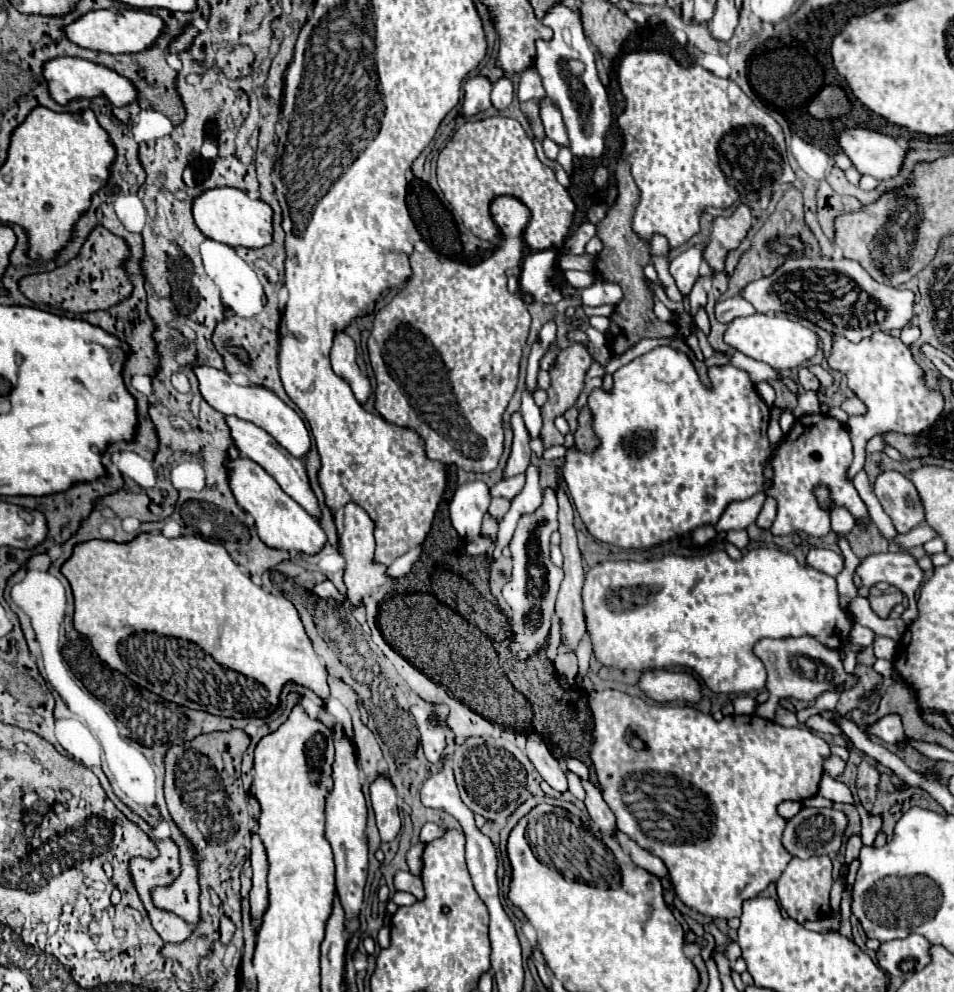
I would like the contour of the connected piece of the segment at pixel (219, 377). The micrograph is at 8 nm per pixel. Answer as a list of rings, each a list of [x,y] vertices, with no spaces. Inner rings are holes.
[[[208,365],[194,367],[194,373],[198,377],[202,397],[208,401],[210,407],[214,407],[222,415],[234,415],[238,419],[258,425],[260,429],[270,433],[290,455],[304,461],[306,453],[310,451],[310,435],[306,431],[306,425],[298,417],[298,413],[294,409],[290,409],[276,393],[272,393],[264,387],[238,387],[226,371],[220,371],[220,369],[214,369]]]

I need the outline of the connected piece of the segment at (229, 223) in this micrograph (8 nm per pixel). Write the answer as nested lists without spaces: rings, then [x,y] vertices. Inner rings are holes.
[[[218,187],[194,199],[194,221],[198,229],[218,243],[230,247],[262,249],[272,243],[272,209],[260,199],[250,199],[244,191],[234,187]]]

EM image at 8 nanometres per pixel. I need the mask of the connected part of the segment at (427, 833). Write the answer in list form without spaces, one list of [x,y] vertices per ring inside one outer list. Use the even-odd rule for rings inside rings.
[[[426,823],[420,832],[419,839],[423,843],[429,843],[441,836],[441,830],[438,825],[434,823]]]

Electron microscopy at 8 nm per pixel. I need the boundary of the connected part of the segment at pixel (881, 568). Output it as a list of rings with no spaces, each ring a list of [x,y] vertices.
[[[906,551],[900,553],[878,553],[868,555],[856,569],[862,577],[862,597],[868,599],[870,587],[884,581],[898,587],[908,597],[908,607],[901,615],[903,621],[910,625],[918,616],[915,593],[924,581],[924,569],[918,565],[916,557]]]

